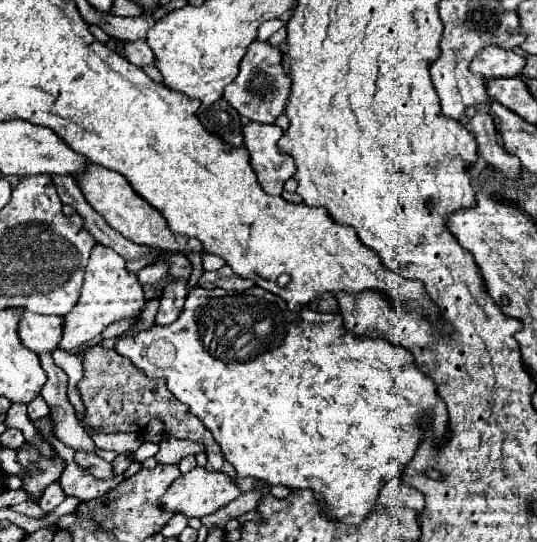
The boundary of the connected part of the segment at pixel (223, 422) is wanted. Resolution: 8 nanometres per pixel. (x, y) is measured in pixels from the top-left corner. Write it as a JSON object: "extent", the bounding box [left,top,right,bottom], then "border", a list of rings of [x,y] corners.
{"extent":[116,286,448,524],"border":[[[194,286],[184,302],[184,308],[180,312],[180,316],[176,318],[176,322],[168,324],[168,326],[160,326],[154,324],[152,328],[140,332],[138,336],[128,336],[128,338],[120,338],[116,344],[116,352],[130,358],[132,364],[142,370],[148,378],[164,378],[168,390],[190,408],[192,414],[196,414],[202,424],[212,432],[214,440],[218,442],[224,458],[236,468],[238,476],[246,478],[258,478],[264,480],[268,484],[282,484],[288,488],[310,488],[314,490],[314,496],[318,502],[322,502],[322,510],[328,518],[340,518],[340,522],[346,524],[360,524],[370,512],[372,506],[376,506],[376,498],[380,488],[394,480],[400,478],[404,468],[408,466],[408,462],[412,460],[418,442],[420,442],[420,434],[422,430],[416,428],[416,424],[422,422],[422,414],[430,412],[432,416],[432,426],[436,432],[436,438],[442,438],[446,434],[446,426],[448,426],[448,414],[446,414],[446,406],[444,402],[438,398],[436,394],[436,386],[434,382],[422,372],[418,370],[412,354],[404,348],[392,346],[386,340],[380,338],[360,338],[354,336],[350,330],[344,328],[344,322],[340,318],[340,314],[318,314],[312,312],[310,308],[302,308],[302,310],[290,310],[288,304],[260,288],[260,286],[252,286],[252,290],[244,290],[244,294],[226,294],[226,296],[214,296],[214,290],[206,290],[202,286]]]}

